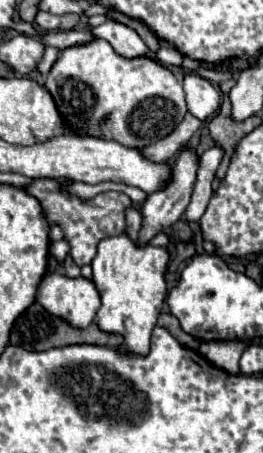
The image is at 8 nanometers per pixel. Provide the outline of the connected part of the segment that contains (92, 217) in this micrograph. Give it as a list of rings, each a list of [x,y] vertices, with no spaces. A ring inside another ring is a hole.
[[[36,178],[30,184],[24,186],[24,190],[34,196],[44,212],[44,218],[48,226],[60,226],[64,232],[64,240],[70,244],[70,258],[74,260],[76,266],[90,264],[92,258],[96,256],[96,246],[102,238],[108,236],[118,236],[126,228],[126,210],[136,208],[134,202],[124,194],[124,192],[100,192],[98,196],[90,200],[82,200],[76,194],[68,192],[66,186],[72,184],[70,178]],[[112,222],[112,230],[106,230],[106,226]]]

